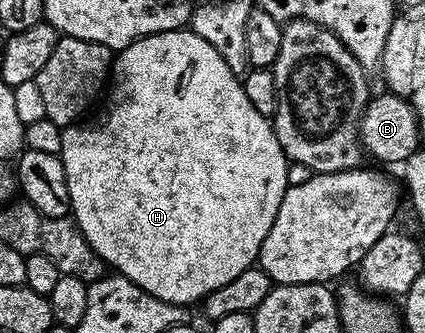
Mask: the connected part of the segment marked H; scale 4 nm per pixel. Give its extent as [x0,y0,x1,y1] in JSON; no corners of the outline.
[60,28,291,307]

